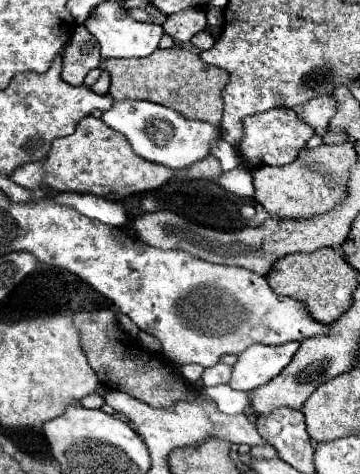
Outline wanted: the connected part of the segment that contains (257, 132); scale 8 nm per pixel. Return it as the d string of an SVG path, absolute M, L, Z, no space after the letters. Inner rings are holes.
M285 106L267 110L261 114L253 114L243 120L243 126L245 126L245 134L243 134L243 140L237 146L237 150L249 168L265 166L265 164L267 166L289 164L305 148L307 140L311 136L315 136L313 128L309 128L309 124L305 124L295 110L285 108Z

